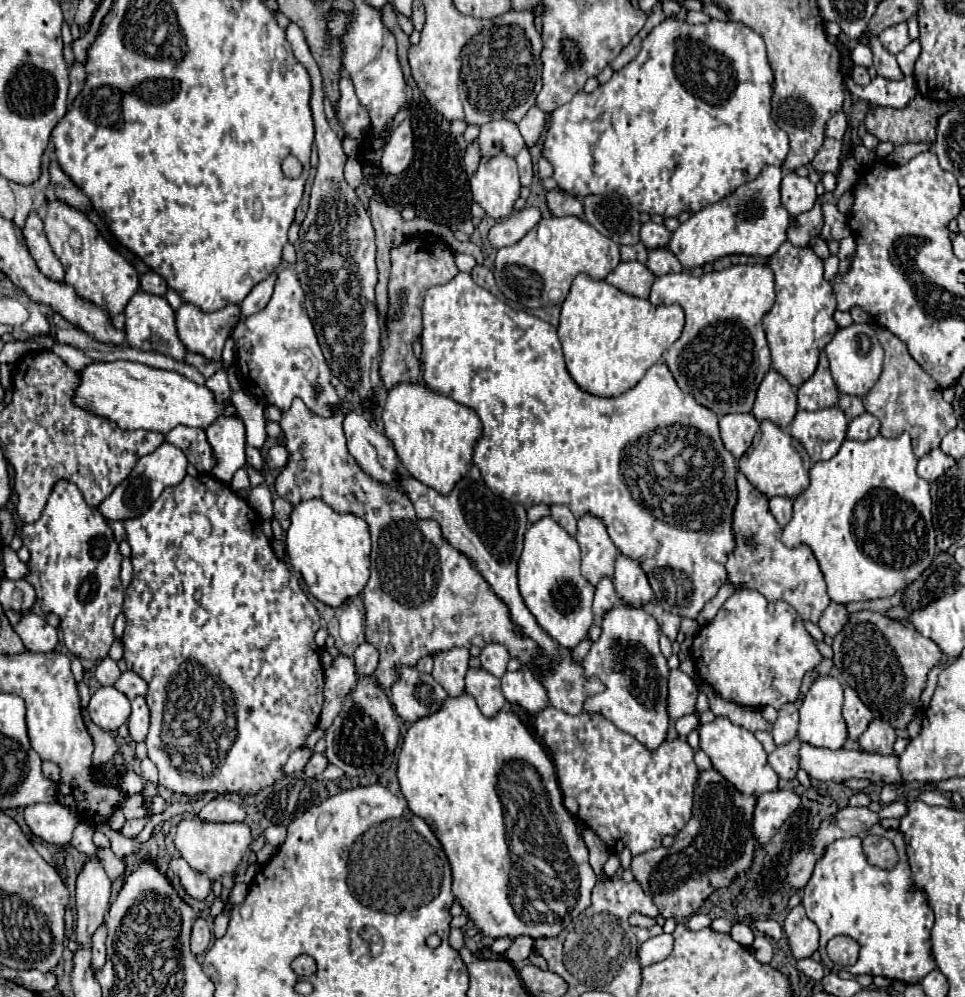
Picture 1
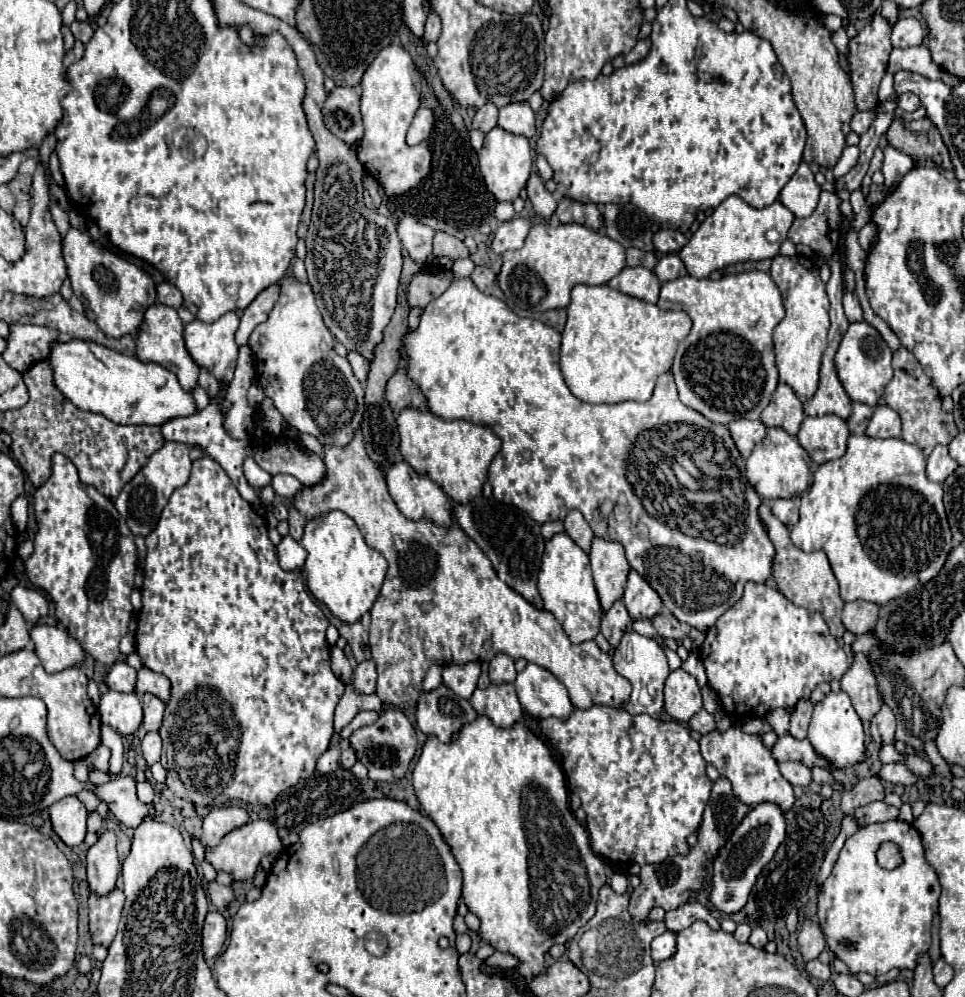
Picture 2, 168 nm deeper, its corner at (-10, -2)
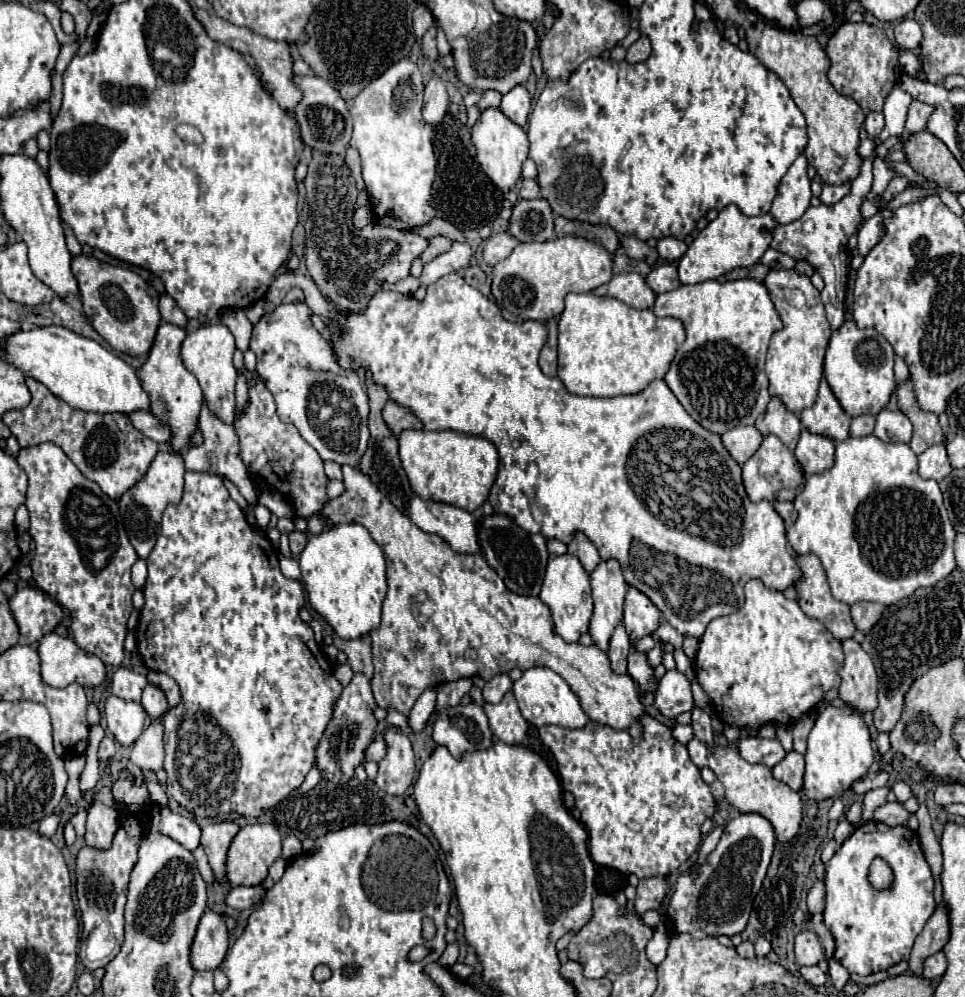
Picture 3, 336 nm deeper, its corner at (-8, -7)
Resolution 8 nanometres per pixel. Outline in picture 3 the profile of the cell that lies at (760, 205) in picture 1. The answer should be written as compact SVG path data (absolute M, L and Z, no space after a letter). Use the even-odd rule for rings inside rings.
M729 204L725 206L719 216L707 224L705 230L699 232L699 236L693 240L693 244L687 248L683 258L679 260L679 278L681 284L699 284L711 278L719 278L725 272L739 268L739 266L753 266L761 260L765 250L771 246L773 230L779 226L779 222L771 214L761 216L745 216L737 206Z

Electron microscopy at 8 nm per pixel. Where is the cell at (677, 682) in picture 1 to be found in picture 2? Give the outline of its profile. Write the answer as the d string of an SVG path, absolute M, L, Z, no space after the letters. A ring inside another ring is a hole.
M683 669L671 671L665 681L665 711L679 723L687 723L701 707L701 693L693 675Z

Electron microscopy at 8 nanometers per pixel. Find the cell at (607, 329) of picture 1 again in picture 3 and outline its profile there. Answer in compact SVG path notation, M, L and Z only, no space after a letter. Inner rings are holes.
M567 294L565 310L559 318L559 380L575 396L613 398L641 394L653 380L663 378L675 358L677 346L685 340L683 322L677 318L657 318L651 310L637 310L611 296Z

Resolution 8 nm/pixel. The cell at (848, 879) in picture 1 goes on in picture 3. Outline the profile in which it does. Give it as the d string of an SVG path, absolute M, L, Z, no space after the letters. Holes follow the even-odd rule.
M865 822L861 824L835 852L835 856L827 864L825 874L825 910L823 910L823 922L831 930L831 934L837 940L835 960L841 962L851 974L869 976L873 972L889 970L901 960L907 960L913 948L913 942L917 934L923 930L931 914L935 912L935 900L933 900L933 888L935 878L933 872L923 856L923 850L919 846L919 834L913 832L907 826L885 826L881 822ZM875 858L883 858L889 868L893 870L893 884L885 890L875 890L869 882L869 866Z

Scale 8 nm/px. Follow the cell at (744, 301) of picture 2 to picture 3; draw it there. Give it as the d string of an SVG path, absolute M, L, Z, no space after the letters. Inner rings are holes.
M753 278L733 280L733 282L717 282L705 280L693 286L679 286L677 290L663 292L657 296L653 306L655 316L675 316L683 322L687 340L677 350L675 360L671 362L669 372L665 374L665 382L683 408L707 430L715 434L725 434L727 430L741 424L755 424L755 418L765 412L771 394L769 380L765 376L765 354L769 338L783 328L781 318L769 298L769 292L763 282Z

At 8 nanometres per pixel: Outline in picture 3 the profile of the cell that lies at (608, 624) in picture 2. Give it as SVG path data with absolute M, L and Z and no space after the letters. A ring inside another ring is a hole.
M619 624L609 640L609 650L607 650L607 656L611 660L611 668L617 672L617 674L627 674L627 652L629 652L629 636L625 632L625 626Z

